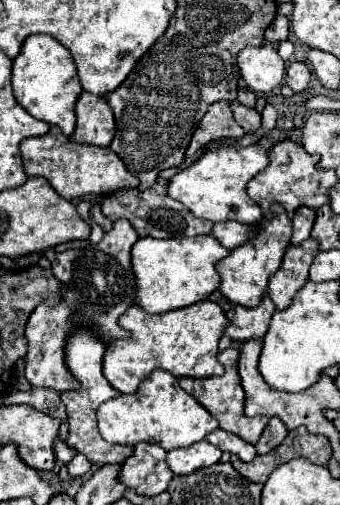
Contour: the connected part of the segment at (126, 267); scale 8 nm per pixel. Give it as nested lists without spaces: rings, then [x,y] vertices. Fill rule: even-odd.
[[[127,220],[113,222],[113,228],[105,232],[103,240],[95,246],[67,250],[57,254],[51,264],[53,274],[61,280],[63,302],[55,308],[45,304],[37,306],[25,326],[27,354],[25,354],[25,378],[31,388],[49,388],[55,392],[77,390],[81,384],[69,376],[65,368],[65,340],[77,324],[91,326],[105,342],[113,338],[129,336],[125,330],[117,330],[119,316],[133,304],[135,276],[131,268],[131,246],[137,242],[137,232]]]

